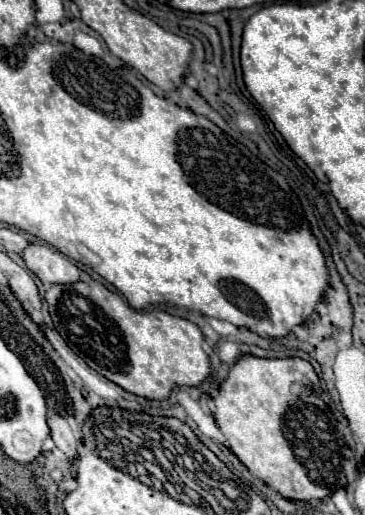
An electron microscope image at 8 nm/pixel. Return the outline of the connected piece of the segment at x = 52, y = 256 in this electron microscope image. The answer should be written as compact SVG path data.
M30 244L22 258L42 284L74 284L82 280L82 270L58 250L44 244Z

